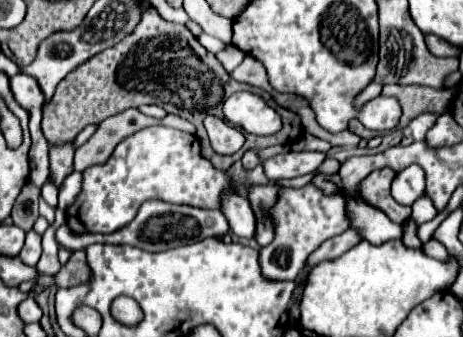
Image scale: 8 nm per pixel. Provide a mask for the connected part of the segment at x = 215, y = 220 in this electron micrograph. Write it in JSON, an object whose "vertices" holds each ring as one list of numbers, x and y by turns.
{"vertices":[[148,201,140,207,136,219,132,223,128,223,128,227,122,227,120,231,114,231,110,235,92,235,92,233,84,233,84,235,72,235,68,231,68,225,62,223,56,231,56,243,60,247,66,247,70,251,78,251,84,247,90,247,94,243,112,243,112,245,132,245,132,247,140,247,144,251,166,251,172,247,180,247,180,245,190,245,208,237,224,237,230,231,228,219,226,215,222,215,222,211,208,211,208,209,196,209,190,205,174,205,174,203,166,203,166,201]]}

